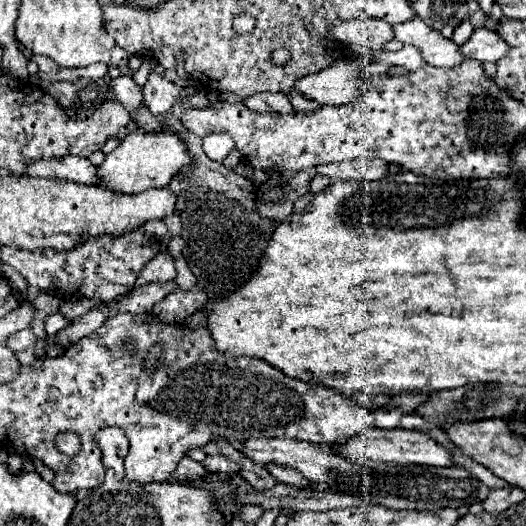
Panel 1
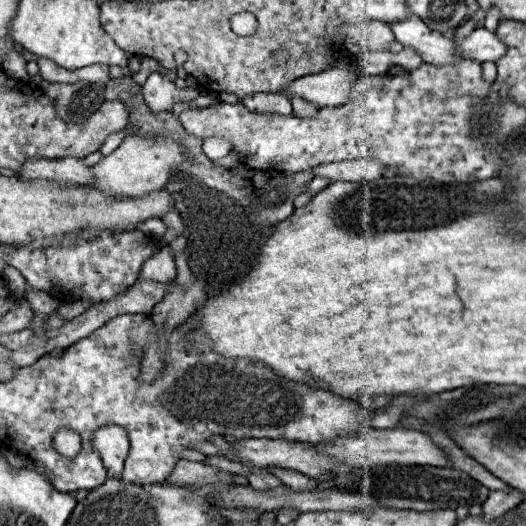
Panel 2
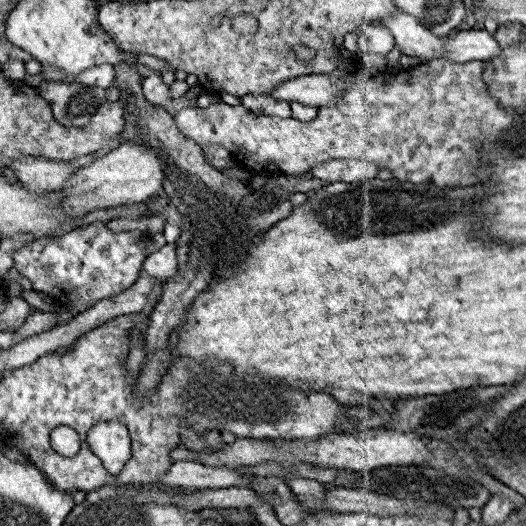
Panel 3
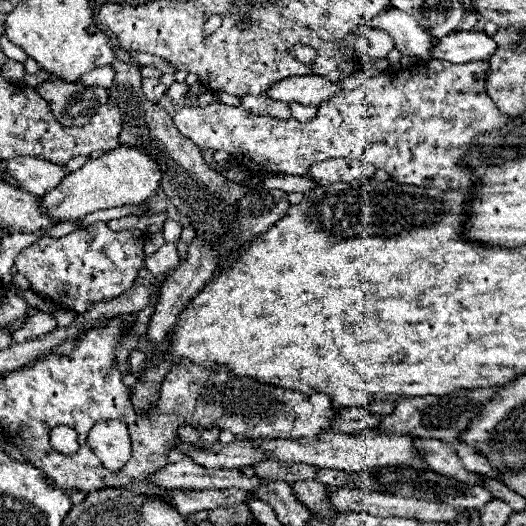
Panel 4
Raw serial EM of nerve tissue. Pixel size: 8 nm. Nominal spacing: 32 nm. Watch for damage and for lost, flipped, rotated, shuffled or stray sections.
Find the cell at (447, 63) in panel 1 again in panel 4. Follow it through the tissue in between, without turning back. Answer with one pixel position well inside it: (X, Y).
(411, 40)

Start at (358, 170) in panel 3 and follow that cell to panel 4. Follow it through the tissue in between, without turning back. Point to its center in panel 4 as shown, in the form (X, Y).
(334, 170)

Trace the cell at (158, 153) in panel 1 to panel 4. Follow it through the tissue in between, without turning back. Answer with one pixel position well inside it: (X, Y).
(128, 176)

